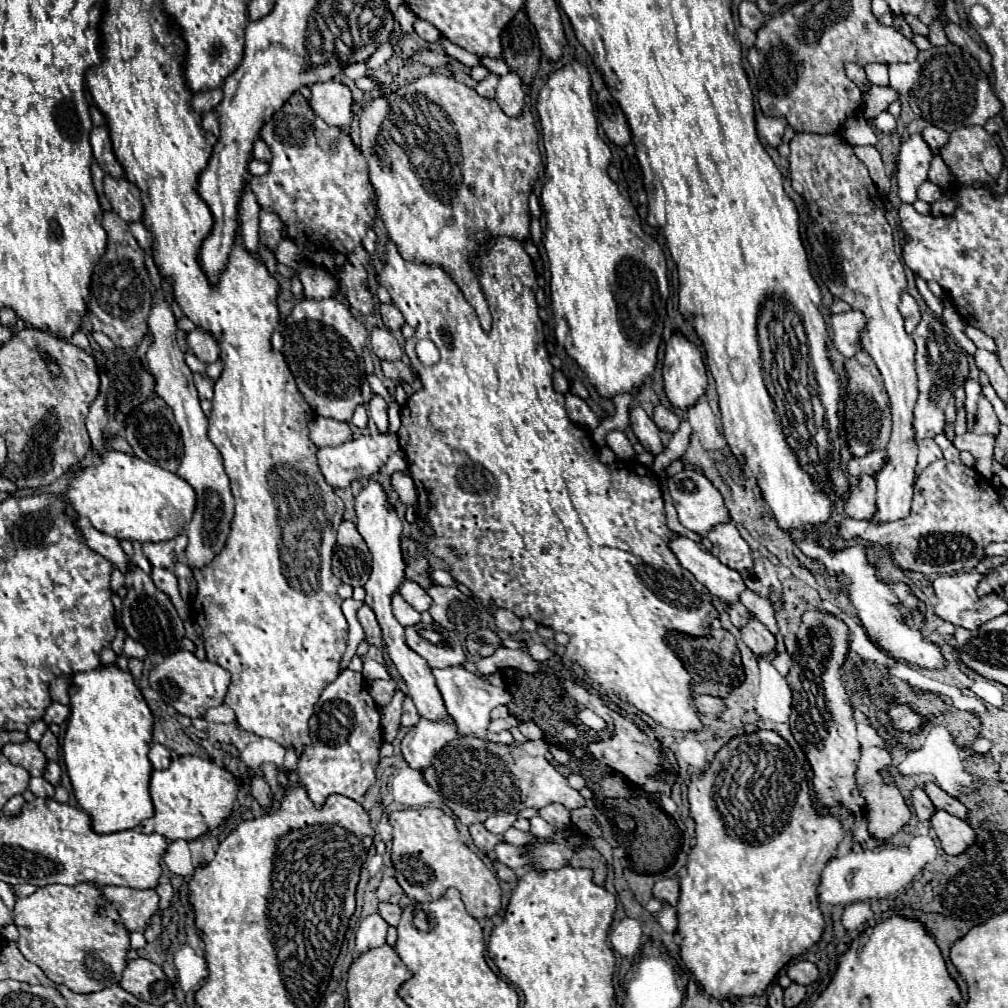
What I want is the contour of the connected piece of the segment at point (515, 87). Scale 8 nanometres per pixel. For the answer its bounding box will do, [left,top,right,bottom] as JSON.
[496,73,524,117]

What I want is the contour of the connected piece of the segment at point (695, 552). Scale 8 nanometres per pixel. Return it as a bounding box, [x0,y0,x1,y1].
[670,535,746,603]

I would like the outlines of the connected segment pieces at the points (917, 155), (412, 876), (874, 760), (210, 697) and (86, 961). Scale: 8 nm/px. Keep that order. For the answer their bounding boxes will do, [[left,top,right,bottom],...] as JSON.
[[896,133,932,203],[390,807,502,919],[856,747,910,841],[148,649,230,719],[12,883,128,993]]

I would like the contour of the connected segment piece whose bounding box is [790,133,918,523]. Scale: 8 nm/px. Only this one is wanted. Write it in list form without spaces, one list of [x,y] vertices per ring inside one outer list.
[[[796,133],[794,139],[790,141],[790,179],[792,187],[806,199],[808,213],[804,217],[804,231],[806,231],[806,243],[808,243],[808,253],[812,261],[812,273],[818,281],[826,283],[830,293],[836,299],[842,299],[852,305],[852,309],[858,309],[866,313],[868,325],[860,335],[864,351],[874,359],[876,367],[882,373],[886,393],[890,397],[890,407],[892,407],[892,437],[886,445],[886,463],[884,467],[876,473],[876,483],[878,483],[878,511],[872,517],[874,523],[886,523],[886,521],[896,521],[904,519],[910,513],[912,505],[912,487],[914,487],[914,469],[916,469],[916,439],[914,439],[914,429],[912,429],[912,419],[914,419],[914,405],[918,397],[918,381],[916,381],[916,371],[914,371],[914,341],[912,337],[904,331],[904,319],[898,311],[900,295],[906,289],[906,275],[904,275],[904,265],[894,253],[892,245],[892,227],[888,225],[884,217],[884,203],[876,203],[880,199],[878,189],[874,181],[868,175],[866,165],[854,155],[852,145],[846,141],[838,139],[834,133],[830,135],[816,135],[816,133]]]

